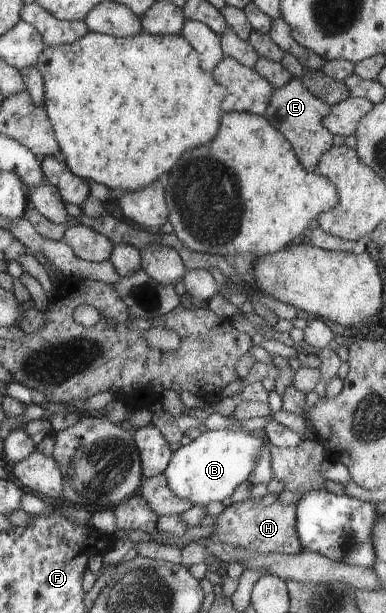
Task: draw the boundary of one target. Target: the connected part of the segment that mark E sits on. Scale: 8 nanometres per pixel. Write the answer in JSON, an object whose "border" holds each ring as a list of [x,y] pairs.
{"border":[[[293,77],[284,87],[274,89],[265,116],[290,142],[306,172],[316,172],[321,156],[333,146],[334,134],[324,125],[324,118],[331,110],[332,106],[310,92],[299,78]]]}

